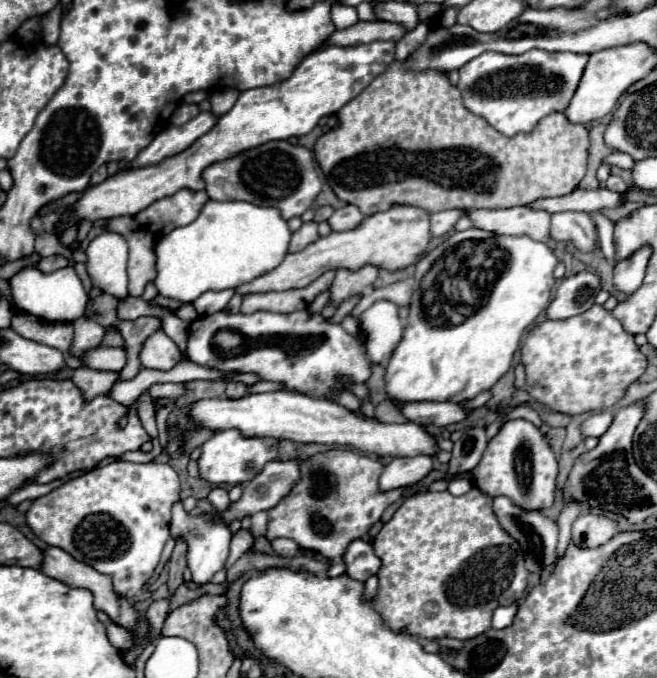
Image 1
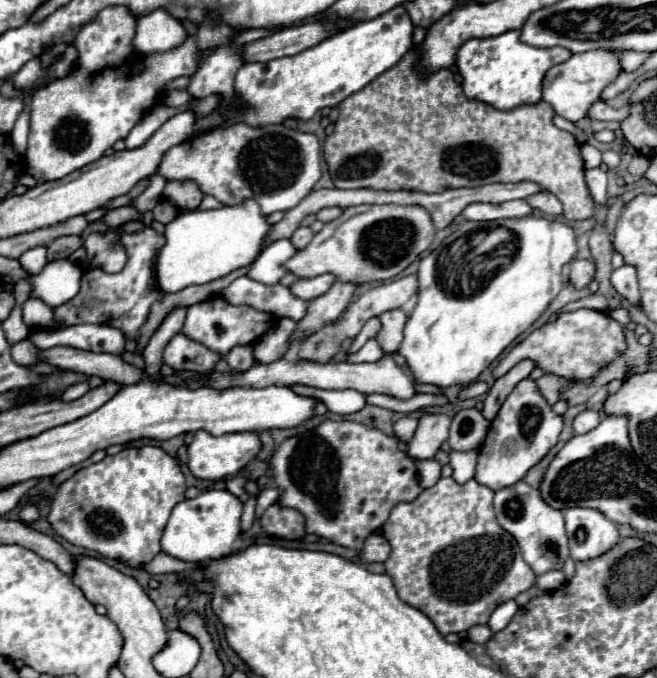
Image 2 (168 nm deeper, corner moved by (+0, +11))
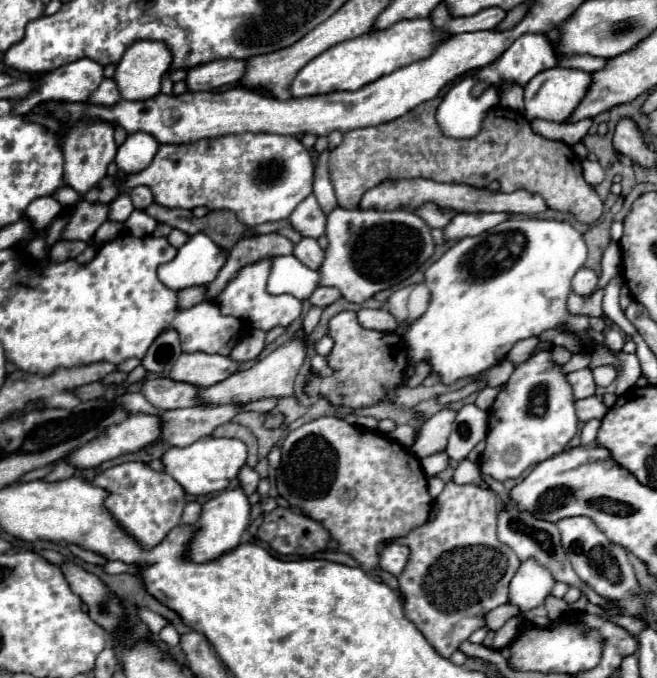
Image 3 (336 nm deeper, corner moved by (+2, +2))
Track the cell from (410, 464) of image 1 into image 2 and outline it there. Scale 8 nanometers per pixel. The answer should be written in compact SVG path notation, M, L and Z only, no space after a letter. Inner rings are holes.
M424 414L418 422L412 440L408 442L406 456L412 460L434 458L442 442L448 438L448 428L450 418L446 414Z

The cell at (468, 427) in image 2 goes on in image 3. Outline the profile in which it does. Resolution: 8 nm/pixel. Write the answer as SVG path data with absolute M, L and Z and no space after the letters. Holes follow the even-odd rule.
M464 405L454 421L454 429L448 437L446 453L454 461L466 459L466 455L486 437L488 413L476 405Z

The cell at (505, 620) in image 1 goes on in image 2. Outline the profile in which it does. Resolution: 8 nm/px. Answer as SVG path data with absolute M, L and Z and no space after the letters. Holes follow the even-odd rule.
M508 600L508 602L498 604L496 610L492 612L490 620L488 620L488 626L490 626L494 632L506 628L506 624L512 620L512 616L516 614L516 610L518 610L518 604L516 604L514 600Z

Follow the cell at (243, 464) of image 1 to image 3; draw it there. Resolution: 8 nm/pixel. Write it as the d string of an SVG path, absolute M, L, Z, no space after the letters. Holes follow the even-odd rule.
M204 437L188 447L170 447L160 461L164 465L164 473L174 477L188 495L210 495L224 491L238 477L238 471L246 463L246 445L238 439Z

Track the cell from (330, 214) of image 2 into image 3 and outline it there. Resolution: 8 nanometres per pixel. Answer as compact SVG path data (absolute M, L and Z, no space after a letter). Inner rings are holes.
M308 195L290 215L290 225L302 237L322 237L326 229L326 213L320 209L314 195Z

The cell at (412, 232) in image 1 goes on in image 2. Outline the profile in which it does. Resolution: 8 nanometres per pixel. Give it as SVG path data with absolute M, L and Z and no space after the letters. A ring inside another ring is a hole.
M416 204L352 206L346 208L338 220L324 224L306 248L298 250L286 262L286 268L298 278L314 278L330 272L338 280L358 280L358 284L386 280L398 276L408 264L412 264L430 246L434 232L436 228L428 210Z

